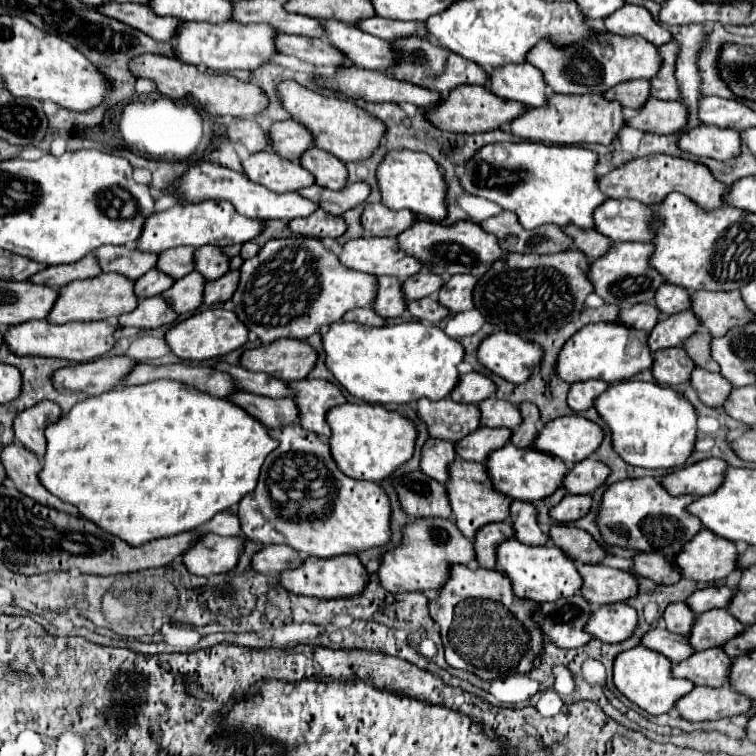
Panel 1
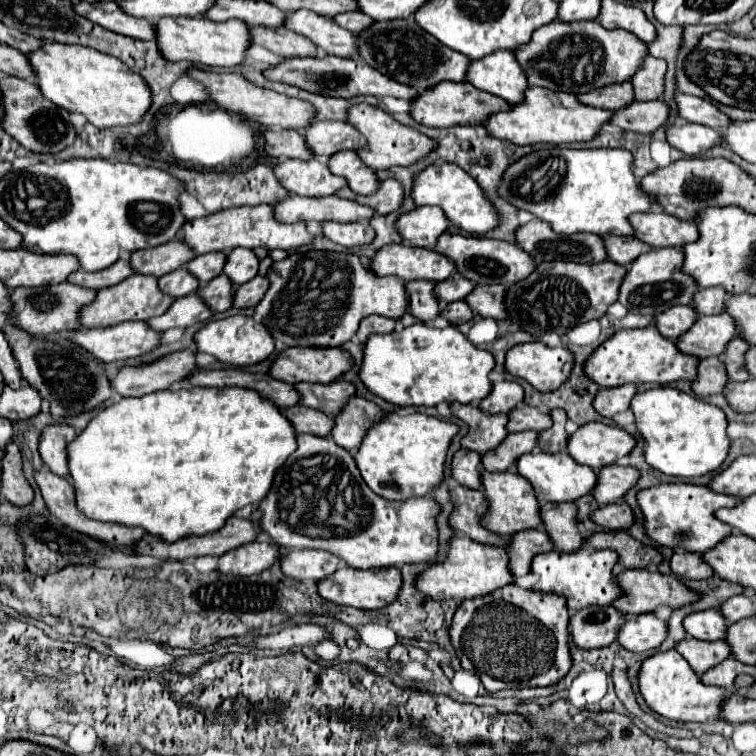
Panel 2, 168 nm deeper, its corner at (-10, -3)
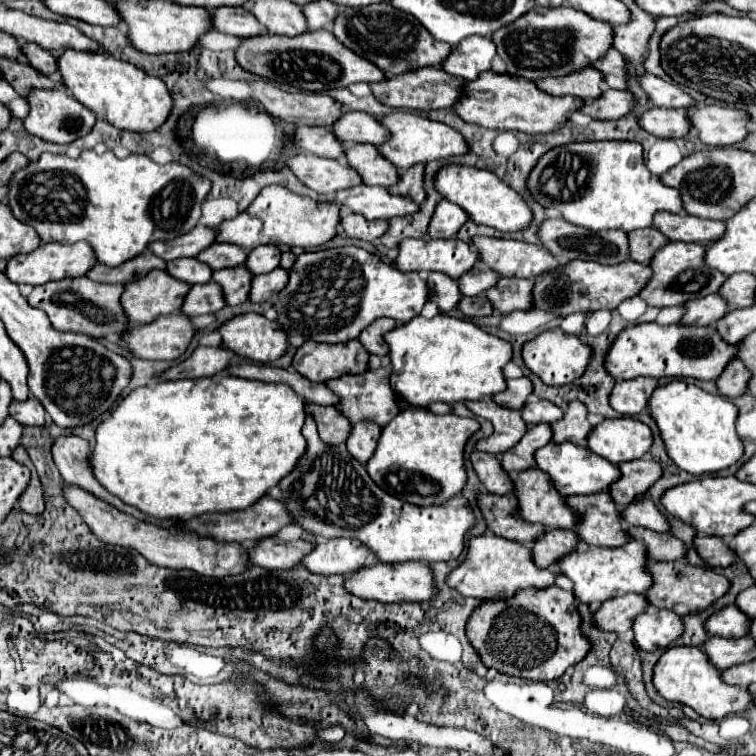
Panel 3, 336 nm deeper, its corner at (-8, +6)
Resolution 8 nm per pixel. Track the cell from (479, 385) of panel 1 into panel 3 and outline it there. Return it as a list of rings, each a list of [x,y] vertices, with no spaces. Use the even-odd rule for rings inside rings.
[[[518,377],[518,379],[506,379],[506,389],[492,395],[492,399],[506,409],[522,409],[530,393],[532,393],[530,379]]]

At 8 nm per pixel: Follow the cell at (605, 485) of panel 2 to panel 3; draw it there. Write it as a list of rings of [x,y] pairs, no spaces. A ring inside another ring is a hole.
[[[634,459],[618,465],[620,479],[610,485],[610,495],[618,509],[624,509],[636,495],[646,493],[654,481],[662,475],[660,463],[654,459]]]

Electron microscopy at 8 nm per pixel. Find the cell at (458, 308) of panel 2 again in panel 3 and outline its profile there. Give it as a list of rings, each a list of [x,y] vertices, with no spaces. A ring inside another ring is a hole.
[[[476,295],[476,297],[462,297],[458,309],[466,315],[466,317],[482,317],[482,315],[490,315],[492,313],[492,305],[486,299],[486,295]]]

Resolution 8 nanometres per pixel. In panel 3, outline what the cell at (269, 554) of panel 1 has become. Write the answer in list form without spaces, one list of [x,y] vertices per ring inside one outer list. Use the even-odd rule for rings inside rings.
[[[328,539],[318,541],[314,549],[304,555],[302,565],[318,575],[346,575],[370,563],[368,549],[356,539]]]

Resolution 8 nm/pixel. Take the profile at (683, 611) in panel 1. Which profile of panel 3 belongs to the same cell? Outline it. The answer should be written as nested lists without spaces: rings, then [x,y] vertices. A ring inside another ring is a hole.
[[[726,605],[704,621],[704,629],[708,631],[708,635],[744,637],[748,633],[748,623],[750,619],[736,605]]]

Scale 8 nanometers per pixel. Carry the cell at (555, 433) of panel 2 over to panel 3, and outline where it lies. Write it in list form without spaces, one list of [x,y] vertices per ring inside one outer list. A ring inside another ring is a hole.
[[[570,401],[566,405],[564,417],[552,423],[552,441],[554,443],[570,441],[574,445],[584,445],[584,439],[592,429],[592,425],[586,421],[586,413],[588,411],[580,401]]]

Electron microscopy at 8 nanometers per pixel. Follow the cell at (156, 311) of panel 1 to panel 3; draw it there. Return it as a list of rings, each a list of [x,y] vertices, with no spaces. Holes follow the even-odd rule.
[[[210,281],[204,285],[190,287],[190,291],[186,293],[184,303],[180,307],[180,313],[194,317],[194,315],[204,315],[204,313],[216,313],[224,305],[226,303],[224,303],[220,287],[214,281]]]

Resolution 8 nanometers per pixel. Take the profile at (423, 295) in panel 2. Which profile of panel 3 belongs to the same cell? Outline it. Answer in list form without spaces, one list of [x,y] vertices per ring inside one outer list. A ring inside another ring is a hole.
[[[430,273],[428,287],[432,291],[430,301],[434,301],[440,311],[448,313],[450,309],[454,309],[458,305],[460,291],[458,291],[458,283],[454,279],[446,277],[444,273]]]

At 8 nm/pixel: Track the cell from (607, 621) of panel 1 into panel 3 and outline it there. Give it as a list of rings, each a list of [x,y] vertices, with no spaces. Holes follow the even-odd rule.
[[[650,605],[634,619],[632,633],[634,643],[644,651],[666,649],[678,635],[682,635],[682,619],[668,609],[654,609]]]

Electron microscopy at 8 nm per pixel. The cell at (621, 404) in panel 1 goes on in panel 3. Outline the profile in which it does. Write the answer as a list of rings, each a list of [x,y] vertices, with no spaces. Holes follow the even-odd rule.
[[[670,381],[652,393],[648,409],[660,429],[668,457],[682,471],[692,475],[714,473],[734,465],[742,457],[742,441],[734,427],[738,409],[730,399],[706,393],[692,383]]]

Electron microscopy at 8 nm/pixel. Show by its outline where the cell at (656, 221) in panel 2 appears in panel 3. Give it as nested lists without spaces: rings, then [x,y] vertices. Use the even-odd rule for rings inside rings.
[[[656,213],[654,229],[664,233],[670,241],[684,241],[684,243],[706,243],[716,241],[724,233],[722,221],[708,221],[692,215],[678,215],[678,213]]]

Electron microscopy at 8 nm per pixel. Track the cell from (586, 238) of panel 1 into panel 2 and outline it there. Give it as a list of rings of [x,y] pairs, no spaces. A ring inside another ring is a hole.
[[[610,236],[610,238],[604,238],[604,242],[608,248],[610,260],[614,260],[616,264],[622,264],[622,266],[632,264],[640,254],[652,250],[648,244],[640,242],[634,236]]]

